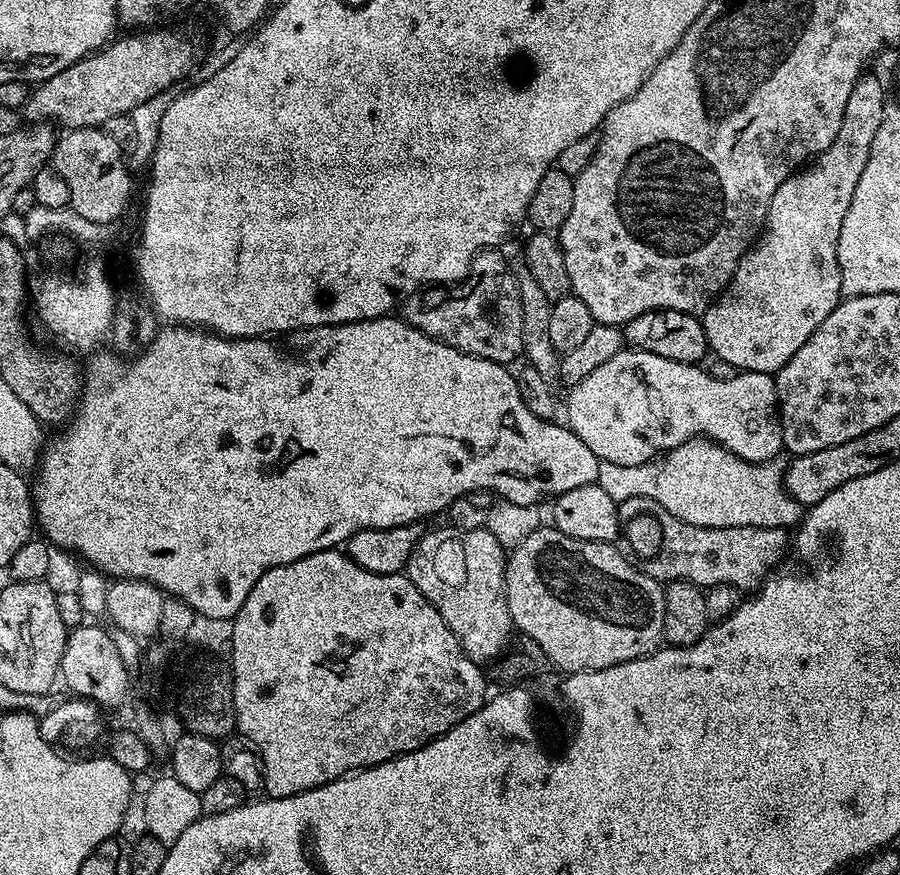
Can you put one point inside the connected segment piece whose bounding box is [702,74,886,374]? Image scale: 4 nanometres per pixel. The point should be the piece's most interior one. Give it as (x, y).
(785, 285)

